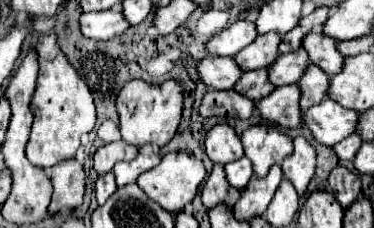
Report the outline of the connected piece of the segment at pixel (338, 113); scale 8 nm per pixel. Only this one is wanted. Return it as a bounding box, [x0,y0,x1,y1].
[302,98,358,146]

